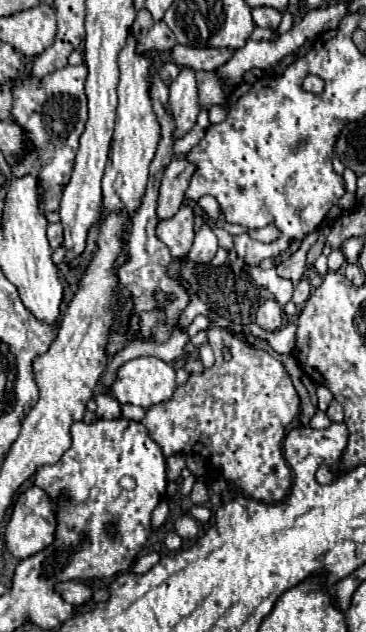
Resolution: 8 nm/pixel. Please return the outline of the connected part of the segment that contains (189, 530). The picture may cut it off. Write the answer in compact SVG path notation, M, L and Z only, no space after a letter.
M182 516L178 522L176 522L176 532L184 538L184 540L192 540L192 538L196 538L196 534L198 534L198 524L196 524L196 520L192 518L192 516Z

